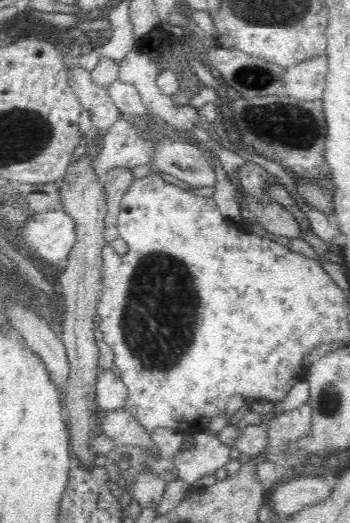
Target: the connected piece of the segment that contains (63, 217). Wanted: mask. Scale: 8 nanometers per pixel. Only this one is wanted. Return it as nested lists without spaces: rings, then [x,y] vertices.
[[[59,208],[36,213],[30,217],[28,225],[22,229],[22,236],[20,236],[21,245],[29,250],[31,256],[42,258],[45,263],[64,266],[68,256],[70,256],[70,250],[76,244],[76,226],[74,220],[66,211]]]

